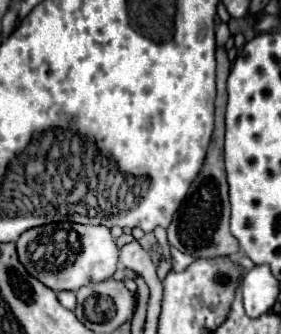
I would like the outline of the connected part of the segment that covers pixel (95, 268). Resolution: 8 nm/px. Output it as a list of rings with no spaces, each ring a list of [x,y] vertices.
[[[51,223],[25,231],[17,239],[17,255],[31,277],[37,277],[45,287],[57,293],[77,291],[89,283],[109,279],[115,273],[119,261],[119,249],[107,227],[77,223]]]

